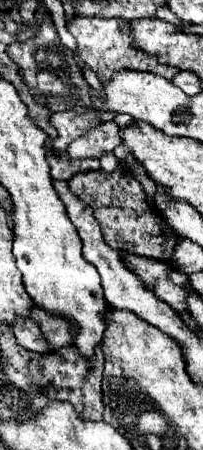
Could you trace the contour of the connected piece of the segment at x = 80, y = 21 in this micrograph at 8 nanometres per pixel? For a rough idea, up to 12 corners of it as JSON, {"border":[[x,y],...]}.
{"border":[[65,18],[81,60],[101,82],[137,70],[123,18]]}

